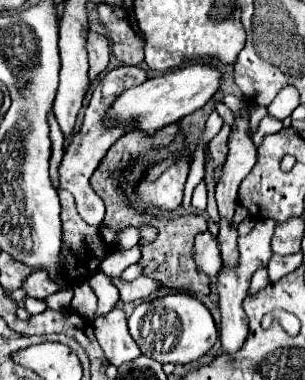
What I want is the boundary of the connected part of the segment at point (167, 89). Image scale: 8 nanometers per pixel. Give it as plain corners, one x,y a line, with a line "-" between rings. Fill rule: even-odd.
203,63
187,65
177,71
151,77
143,85
131,87
113,103
113,123
127,125
129,121
137,119
141,131
155,133
157,129
177,123
181,117
201,109
221,89
221,83
223,83
223,71
213,65
203,65

